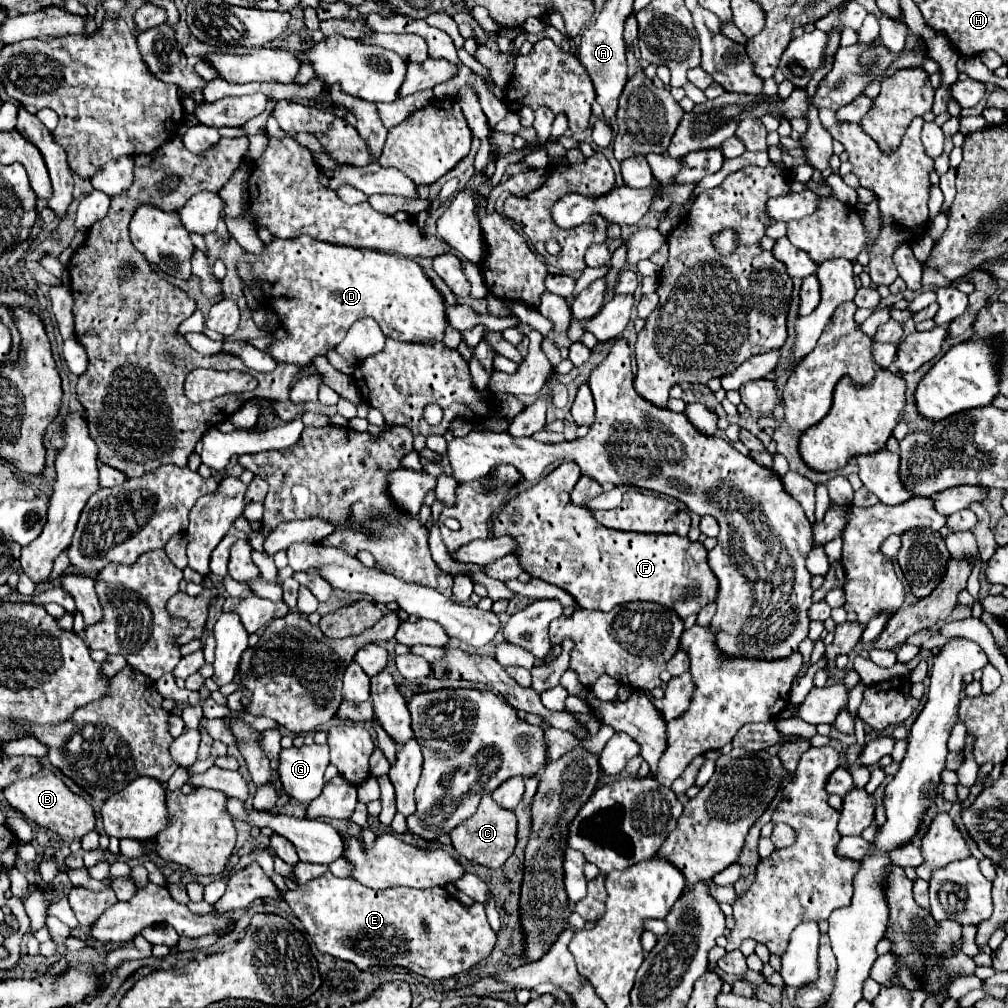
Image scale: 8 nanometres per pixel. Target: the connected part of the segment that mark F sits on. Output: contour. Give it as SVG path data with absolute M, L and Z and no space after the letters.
M572 461L560 463L552 473L542 477L532 487L524 489L520 495L512 497L500 507L492 517L492 535L510 535L516 541L516 557L522 569L532 577L568 591L576 605L582 609L608 611L626 601L654 601L674 609L682 619L698 613L704 605L712 603L718 593L718 581L708 569L708 551L702 543L692 543L688 537L676 535L642 535L607 528L596 521L592 512L575 505L570 497L576 481L580 479L580 469Z

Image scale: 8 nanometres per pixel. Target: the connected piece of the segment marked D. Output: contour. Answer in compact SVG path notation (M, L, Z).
M300 235L294 239L272 237L264 253L244 253L238 261L238 275L244 283L258 285L262 291L262 305L276 311L280 327L288 333L286 339L274 339L268 347L270 357L276 363L310 363L314 357L326 355L334 349L350 329L350 325L362 317L372 317L382 333L402 343L436 343L442 341L448 327L444 315L442 295L426 279L420 265L412 259L404 259L392 253L376 253L372 249L352 249L344 245L328 245L326 241Z

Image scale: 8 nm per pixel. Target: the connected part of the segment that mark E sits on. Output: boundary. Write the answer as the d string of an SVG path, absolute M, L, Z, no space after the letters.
M326 871L298 885L298 889L280 889L280 897L290 905L322 953L350 961L360 971L398 965L426 979L440 981L470 971L496 945L496 933L488 925L484 905L474 903L472 907L464 907L444 887L424 891L388 887L376 891Z

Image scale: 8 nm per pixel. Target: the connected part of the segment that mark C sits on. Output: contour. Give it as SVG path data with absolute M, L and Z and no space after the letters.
M484 795L478 805L478 811L468 821L452 829L450 837L452 837L452 847L470 863L498 869L504 865L504 861L512 855L516 847L516 815L514 811L496 805L496 801L492 801L490 795Z

